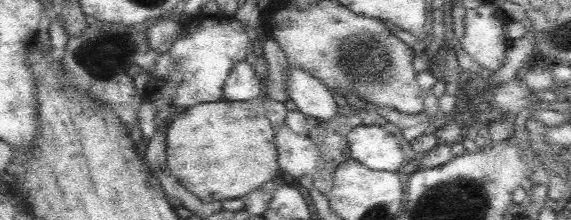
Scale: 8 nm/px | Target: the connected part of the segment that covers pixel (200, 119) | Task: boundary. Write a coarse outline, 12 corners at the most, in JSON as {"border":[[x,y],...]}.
{"border":[[262,95],[180,111],[166,166],[199,199],[277,173]]}

